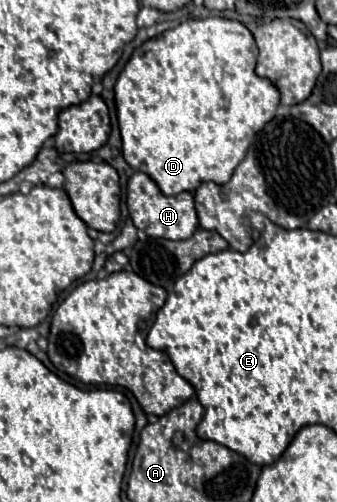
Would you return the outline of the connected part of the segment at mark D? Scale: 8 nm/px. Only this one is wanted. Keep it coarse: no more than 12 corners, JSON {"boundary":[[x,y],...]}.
{"boundary":[[250,30],[134,50],[124,160],[166,196],[226,184],[280,104]]}

